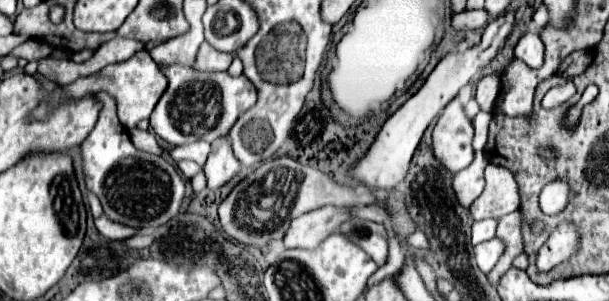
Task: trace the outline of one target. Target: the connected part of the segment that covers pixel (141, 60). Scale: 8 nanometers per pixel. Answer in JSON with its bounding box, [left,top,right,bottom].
[66,51,166,129]

